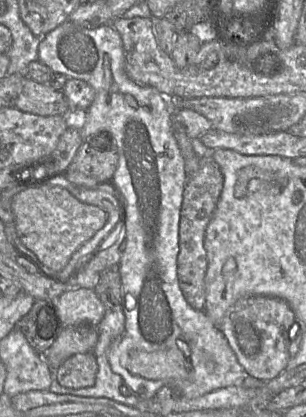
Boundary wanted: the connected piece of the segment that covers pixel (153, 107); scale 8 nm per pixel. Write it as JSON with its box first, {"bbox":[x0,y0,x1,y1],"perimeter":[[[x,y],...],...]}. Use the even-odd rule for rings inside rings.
{"bbox":[38,20,246,399],"perimeter":[[[70,20],[65,21],[41,37],[38,59],[52,72],[83,80],[94,88],[95,98],[87,109],[84,125],[79,130],[80,135],[83,141],[90,142],[94,136],[107,133],[110,143],[114,141],[117,146],[119,160],[113,183],[125,201],[126,245],[119,263],[125,330],[111,343],[108,350],[108,361],[112,371],[122,377],[130,390],[138,394],[139,399],[154,398],[164,385],[178,388],[181,396],[196,398],[220,388],[242,383],[246,372],[227,339],[204,310],[196,310],[189,305],[179,286],[177,275],[179,224],[187,175],[184,159],[173,133],[175,99],[167,98],[153,87],[138,85],[128,77],[125,72],[122,38],[111,22],[89,29],[78,26]],[[180,340],[188,344],[186,344],[186,351],[189,352],[187,361],[191,363],[192,374],[187,380],[149,380],[130,373],[126,368],[131,350],[161,352],[173,345],[174,341],[179,346]]]}

